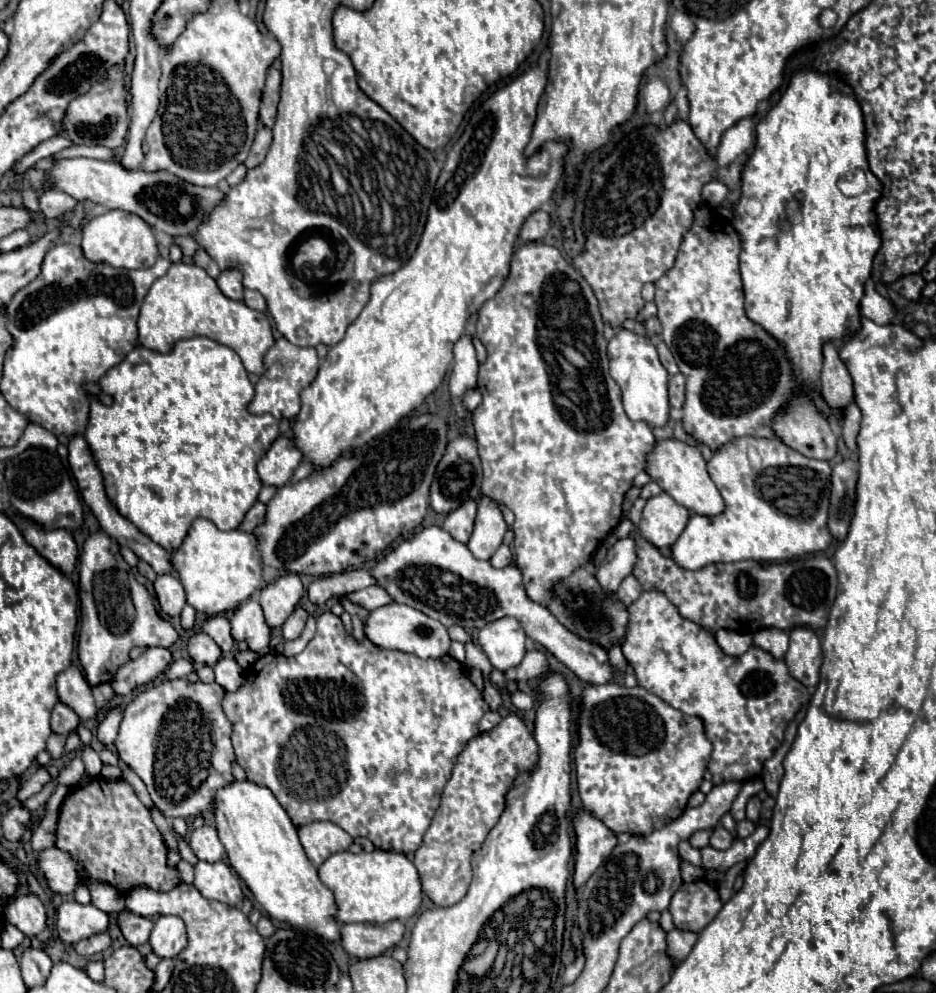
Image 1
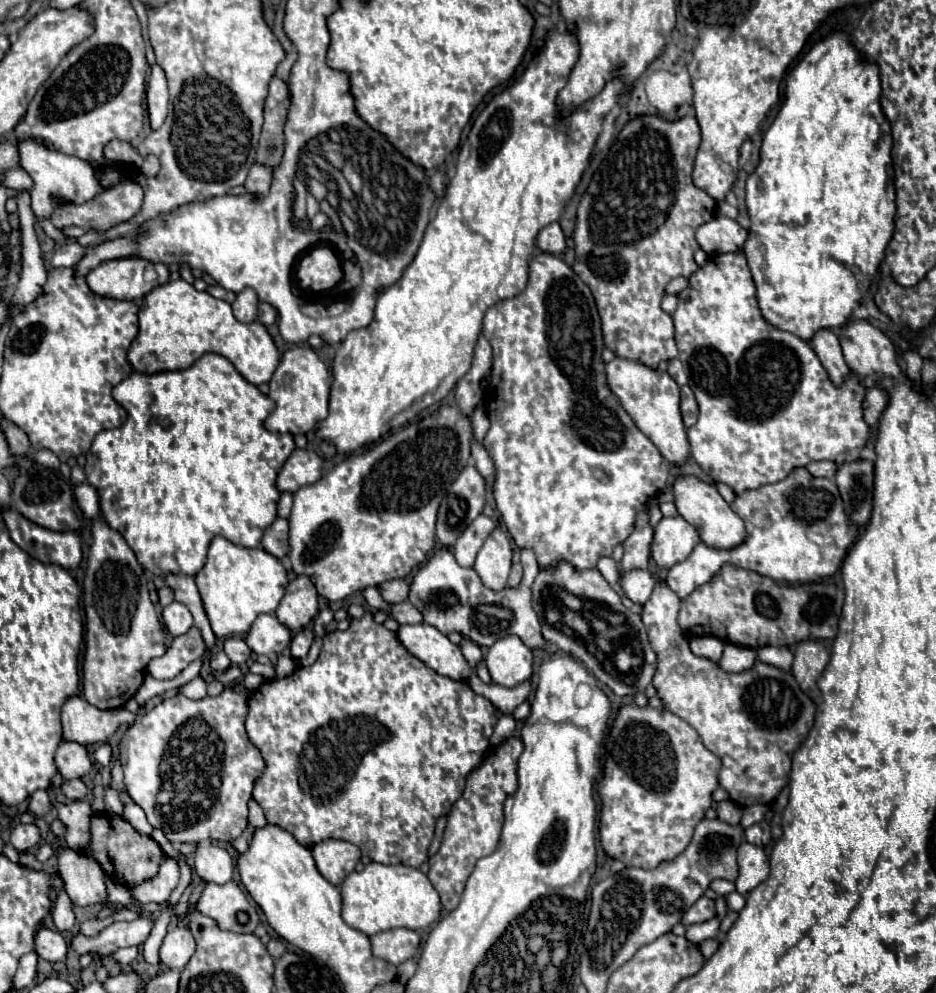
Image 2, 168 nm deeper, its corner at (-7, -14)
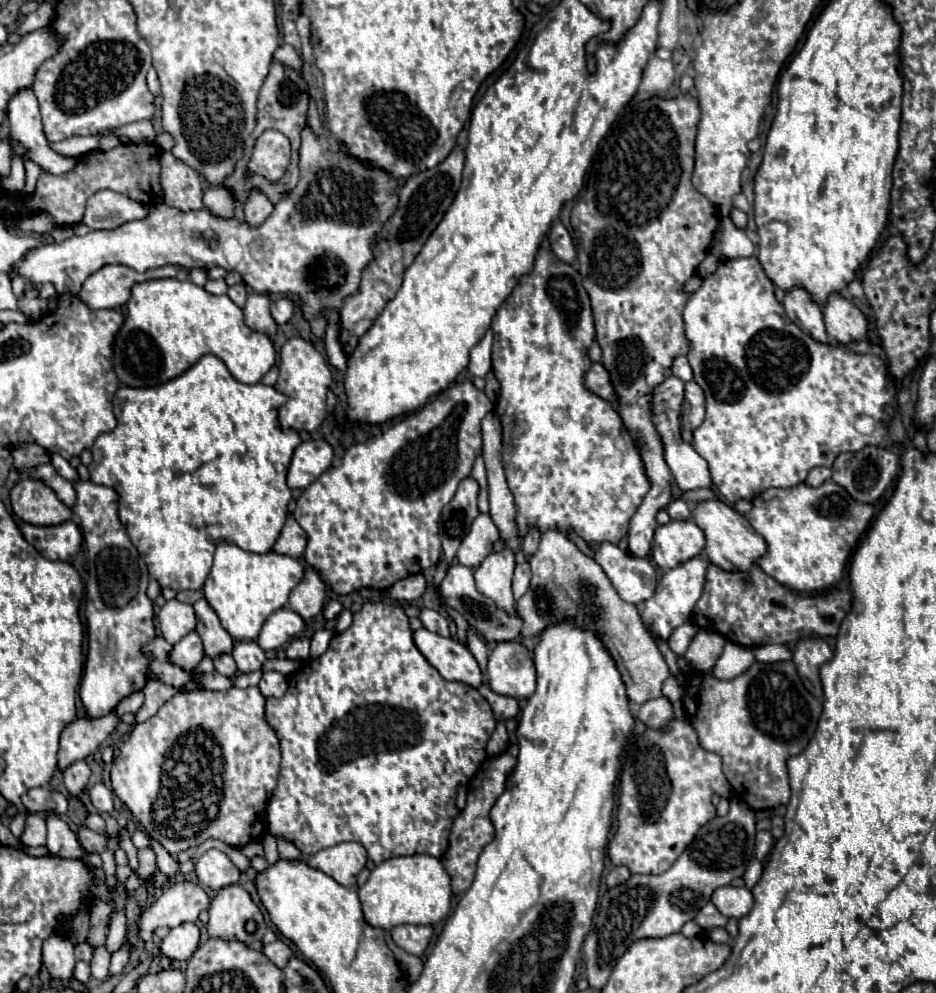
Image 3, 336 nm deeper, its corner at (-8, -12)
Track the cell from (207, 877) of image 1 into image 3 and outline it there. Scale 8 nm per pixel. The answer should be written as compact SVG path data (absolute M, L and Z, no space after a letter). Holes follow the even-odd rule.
M226 885L218 889L218 893L212 897L208 913L210 913L210 921L208 921L210 937L254 943L254 941L260 941L266 931L262 911L250 899L248 891L242 889L240 885ZM248 919L254 919L258 925L254 933L248 933L244 929Z

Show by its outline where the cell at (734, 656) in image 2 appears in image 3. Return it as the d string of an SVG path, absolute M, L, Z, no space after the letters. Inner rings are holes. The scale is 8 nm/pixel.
M726 643L720 659L716 661L712 675L718 679L734 679L742 675L750 665L754 663L754 653L752 649L746 649L742 645Z

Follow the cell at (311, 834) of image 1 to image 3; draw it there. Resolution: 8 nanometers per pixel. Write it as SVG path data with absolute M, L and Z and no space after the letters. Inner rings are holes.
M338 843L310 855L308 865L324 871L336 883L354 887L360 869L366 865L366 849L360 843Z

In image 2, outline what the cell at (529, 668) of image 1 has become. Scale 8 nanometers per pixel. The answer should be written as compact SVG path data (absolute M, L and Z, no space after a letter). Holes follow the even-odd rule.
M473 675L473 677L469 677L469 685L477 695L487 697L501 713L507 713L507 715L511 715L517 705L527 701L527 697L531 693L529 681L513 687L513 689L507 689L507 687L501 687L501 685L495 685L495 683L487 685L477 675Z

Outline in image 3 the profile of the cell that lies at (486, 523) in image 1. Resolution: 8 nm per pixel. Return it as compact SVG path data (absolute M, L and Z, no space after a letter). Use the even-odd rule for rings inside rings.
M502 549L500 553L490 553L480 567L474 569L478 591L506 611L514 611L514 597L510 589L514 565L514 551Z

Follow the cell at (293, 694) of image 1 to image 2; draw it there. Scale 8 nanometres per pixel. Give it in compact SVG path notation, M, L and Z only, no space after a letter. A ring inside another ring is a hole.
M365 611L361 619L351 619L351 625L347 631L333 631L325 635L323 649L317 657L317 661L309 667L299 667L293 675L285 679L273 679L265 681L251 697L249 701L249 715L245 721L249 739L259 747L267 769L261 775L261 779L255 783L253 799L261 805L265 811L265 817L271 825L277 825L285 831L289 831L297 843L303 847L311 847L325 839L341 839L349 841L359 847L363 855L367 855L371 861L385 863L385 865L409 865L419 867L427 861L429 845L435 837L435 825L437 819L451 811L453 801L461 797L461 791L465 787L467 775L485 759L489 753L489 737L493 733L497 721L497 711L489 699L477 695L465 681L453 681L445 675L435 673L431 667L427 667L423 661L413 657L397 639L397 633L385 629L383 625L377 625L373 621L373 613Z

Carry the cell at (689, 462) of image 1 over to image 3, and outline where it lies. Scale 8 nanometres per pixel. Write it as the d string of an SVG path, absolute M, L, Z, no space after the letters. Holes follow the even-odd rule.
M720 499L698 501L694 505L692 517L706 535L704 555L710 559L710 563L714 563L726 571L748 571L754 565L754 561L766 553L764 539L752 529L752 525L746 521L746 517L740 515L738 511L734 511L728 503L724 503Z

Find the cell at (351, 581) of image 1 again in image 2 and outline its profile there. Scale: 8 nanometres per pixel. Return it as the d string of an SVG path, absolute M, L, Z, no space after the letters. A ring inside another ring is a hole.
M393 579L379 585L379 591L387 603L403 603L409 595L409 583L405 579Z

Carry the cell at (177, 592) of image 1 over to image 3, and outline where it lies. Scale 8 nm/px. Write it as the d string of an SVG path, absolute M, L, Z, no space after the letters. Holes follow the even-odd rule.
M178 599L166 601L158 619L160 619L162 635L170 645L178 643L186 633L194 631L194 627L196 627L196 615L194 615L192 605L182 603Z

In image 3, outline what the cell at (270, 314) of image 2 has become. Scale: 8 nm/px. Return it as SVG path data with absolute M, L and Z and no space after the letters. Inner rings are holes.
M280 297L280 299L272 301L270 311L272 311L274 321L276 321L278 325L282 325L282 323L286 323L286 321L292 317L292 313L294 313L294 303L292 303L288 297Z

